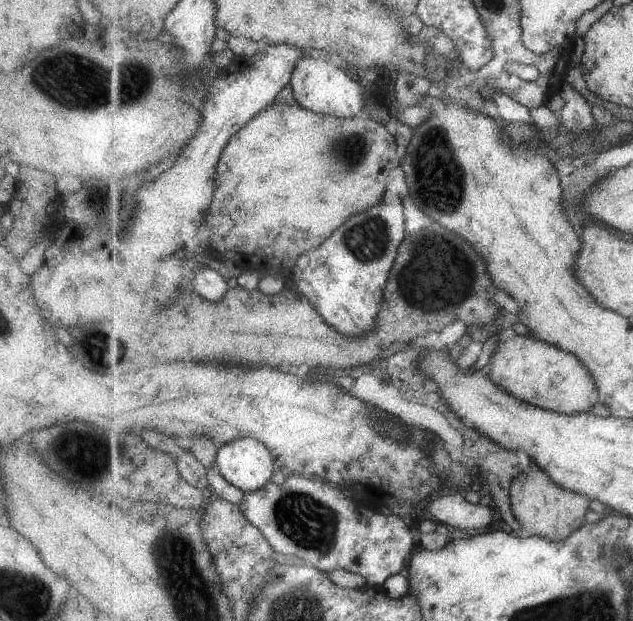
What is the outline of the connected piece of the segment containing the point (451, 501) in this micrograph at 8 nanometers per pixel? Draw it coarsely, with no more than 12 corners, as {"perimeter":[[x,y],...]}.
{"perimeter":[[461,494],[427,504],[428,519],[454,530],[485,528],[493,512]]}

